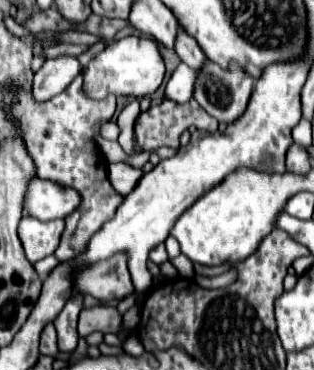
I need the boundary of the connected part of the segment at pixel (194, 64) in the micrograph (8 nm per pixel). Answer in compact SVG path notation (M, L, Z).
M180 29L178 35L176 35L174 51L176 51L178 57L180 57L186 65L190 65L194 71L198 71L198 67L202 67L202 63L206 61L204 51L198 47L198 43L194 41L194 37L190 37L184 29Z

